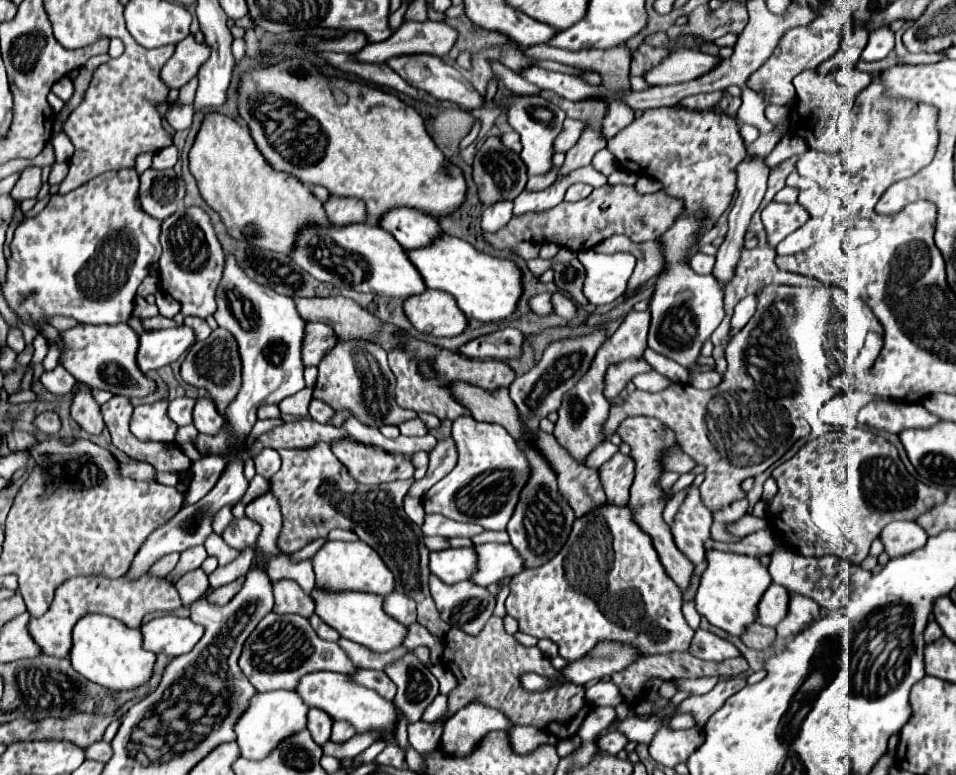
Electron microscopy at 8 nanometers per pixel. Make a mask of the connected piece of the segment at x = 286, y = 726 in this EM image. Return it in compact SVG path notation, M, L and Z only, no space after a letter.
M295 691L257 693L251 699L247 713L243 713L243 717L239 717L239 721L235 723L235 735L237 735L237 745L241 749L241 755L245 759L267 757L273 751L273 747L277 747L285 737L297 733L299 729L305 729L307 711L309 707L303 703L303 699Z

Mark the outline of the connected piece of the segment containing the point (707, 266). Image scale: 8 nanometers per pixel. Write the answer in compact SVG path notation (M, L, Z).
M697 253L697 255L693 257L693 267L695 267L697 273L703 273L703 275L713 273L715 257L709 257L709 255L705 255L705 253Z

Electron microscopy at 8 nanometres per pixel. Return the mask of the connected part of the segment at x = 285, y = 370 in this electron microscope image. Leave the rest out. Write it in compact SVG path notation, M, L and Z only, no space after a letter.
M227 257L225 273L217 289L217 311L215 319L219 327L231 331L239 343L243 361L243 385L235 401L227 407L229 429L235 439L243 439L257 421L257 409L269 403L281 403L285 397L299 393L305 387L305 365L301 357L307 319L299 317L295 301L283 297L273 289L267 289L249 279L235 257Z

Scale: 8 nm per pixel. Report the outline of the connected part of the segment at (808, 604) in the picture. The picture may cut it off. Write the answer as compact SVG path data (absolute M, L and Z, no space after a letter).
M789 593L789 611L787 617L777 625L777 637L791 639L815 619L819 619L819 605L807 597L801 597L799 593Z

